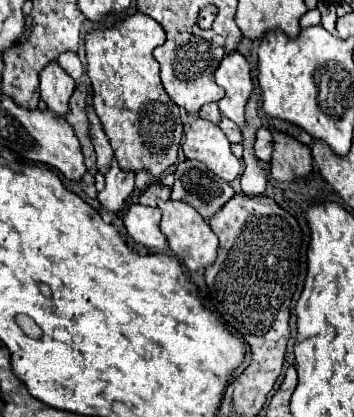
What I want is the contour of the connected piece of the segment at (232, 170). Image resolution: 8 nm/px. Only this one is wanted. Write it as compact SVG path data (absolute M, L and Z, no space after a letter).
M195 119L191 123L183 141L183 153L189 159L205 163L209 171L225 181L233 181L235 177L239 177L239 159L231 153L225 133L209 121Z

